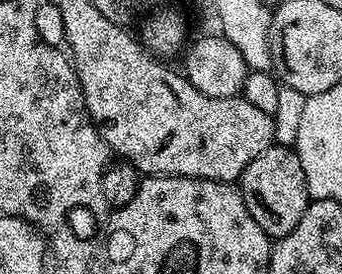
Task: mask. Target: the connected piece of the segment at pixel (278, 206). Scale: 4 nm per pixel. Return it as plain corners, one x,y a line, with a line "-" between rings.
273,143
268,149
261,151
261,155
257,155
257,159
253,159
253,163
249,163
249,167
245,167
245,171
239,176
237,188
245,199
249,215
257,219
257,227
261,227
272,239
291,233
309,204
301,159
295,154
294,148
285,145

